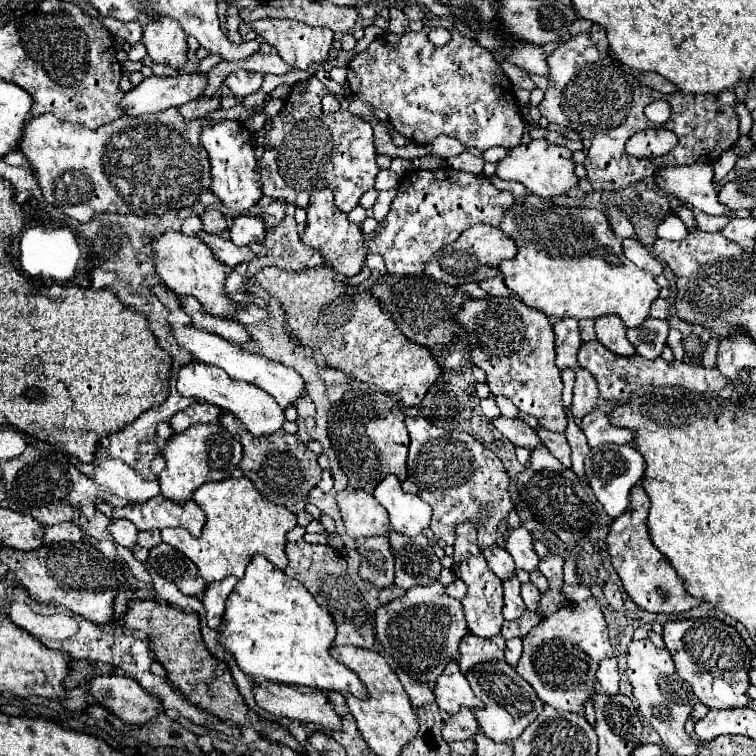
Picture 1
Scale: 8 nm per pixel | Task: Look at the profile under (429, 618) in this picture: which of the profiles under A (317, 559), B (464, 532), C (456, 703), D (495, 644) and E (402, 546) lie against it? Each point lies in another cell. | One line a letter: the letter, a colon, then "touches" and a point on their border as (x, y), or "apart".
A: touches (374, 624)
B: touches (464, 616)
C: touches (443, 671)
D: touches (460, 646)
E: touches (422, 585)

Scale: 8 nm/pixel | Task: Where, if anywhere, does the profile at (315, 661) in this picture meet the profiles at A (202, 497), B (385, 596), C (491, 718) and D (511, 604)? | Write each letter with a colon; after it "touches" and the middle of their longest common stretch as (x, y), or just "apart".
A: touches (265, 558)
B: apart
C: apart
D: apart

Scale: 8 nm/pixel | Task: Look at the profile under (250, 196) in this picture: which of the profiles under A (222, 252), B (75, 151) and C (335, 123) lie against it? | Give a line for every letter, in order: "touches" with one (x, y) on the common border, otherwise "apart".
A: apart
B: touches (207, 150)
C: touches (260, 177)

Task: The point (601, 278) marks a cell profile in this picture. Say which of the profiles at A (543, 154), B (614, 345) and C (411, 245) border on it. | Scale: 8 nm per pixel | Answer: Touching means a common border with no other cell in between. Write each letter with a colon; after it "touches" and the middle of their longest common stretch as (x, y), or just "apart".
A: touches (540, 197)
B: touches (617, 316)
C: touches (506, 210)

